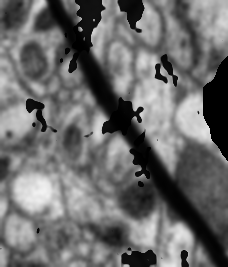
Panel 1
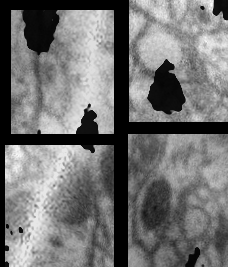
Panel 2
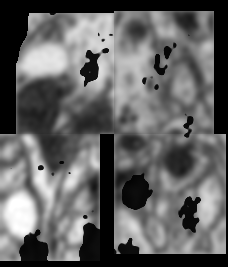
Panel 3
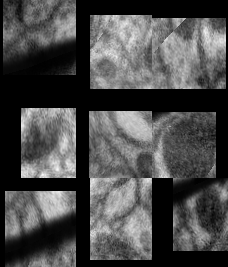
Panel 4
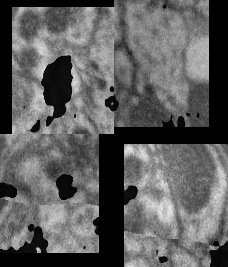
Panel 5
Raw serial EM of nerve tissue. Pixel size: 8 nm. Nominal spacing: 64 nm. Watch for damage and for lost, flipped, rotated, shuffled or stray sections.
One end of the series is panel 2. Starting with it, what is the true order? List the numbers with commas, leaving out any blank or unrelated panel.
2, 1, 4, 5, 3

